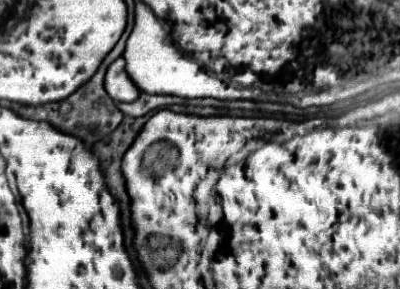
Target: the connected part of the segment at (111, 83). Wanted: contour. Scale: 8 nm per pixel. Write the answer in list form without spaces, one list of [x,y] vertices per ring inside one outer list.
[[[117,59],[109,65],[105,73],[105,91],[113,101],[133,101],[137,99],[139,91],[125,73],[125,61]]]

